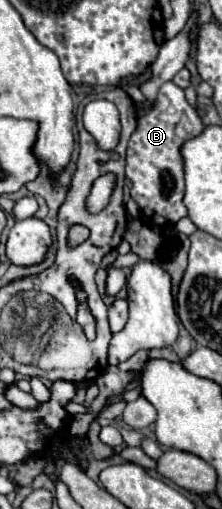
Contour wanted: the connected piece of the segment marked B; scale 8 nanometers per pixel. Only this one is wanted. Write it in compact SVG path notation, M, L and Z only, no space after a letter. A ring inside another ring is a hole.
M168 81L160 87L156 105L138 119L136 131L128 143L126 157L126 177L132 181L130 195L140 205L142 215L152 225L176 223L186 217L188 211L182 203L184 197L184 165L180 157L180 147L184 141L200 135L204 129L196 108L192 107L184 90Z

